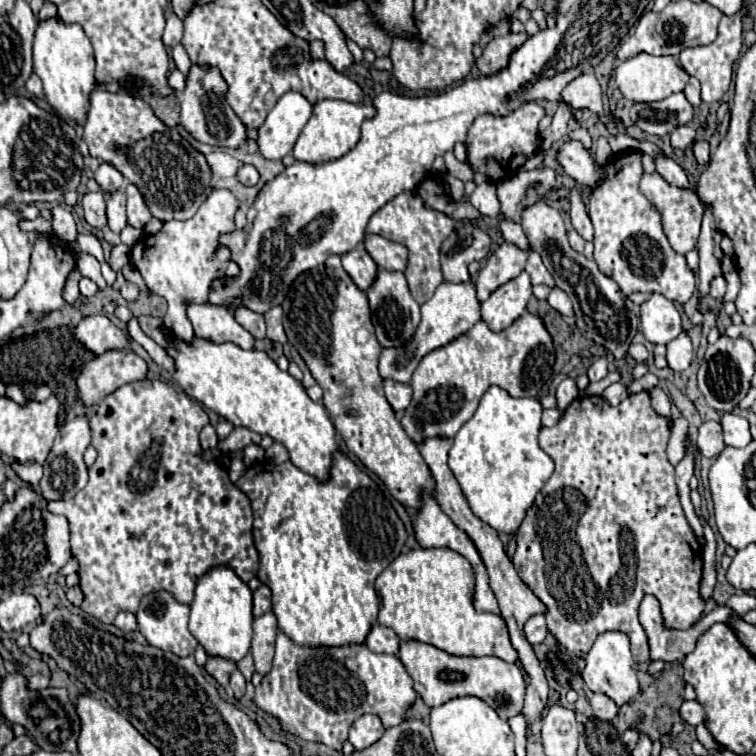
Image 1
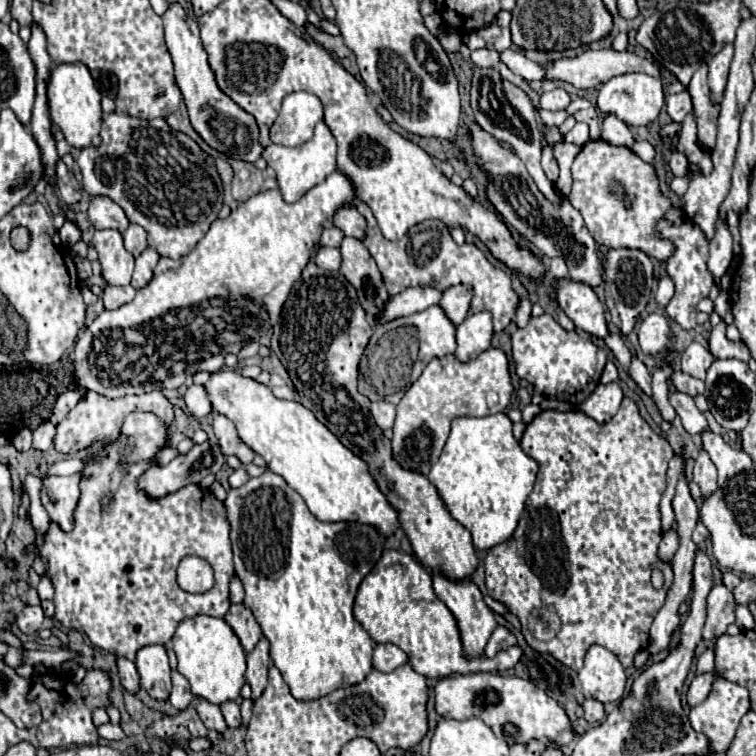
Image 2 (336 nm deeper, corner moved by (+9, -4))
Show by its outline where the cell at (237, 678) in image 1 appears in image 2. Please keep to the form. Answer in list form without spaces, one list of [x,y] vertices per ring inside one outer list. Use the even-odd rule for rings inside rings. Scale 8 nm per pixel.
[[[225,702],[221,704],[221,712],[225,716],[225,722],[229,728],[241,728],[241,714],[239,714],[239,706],[235,702]]]

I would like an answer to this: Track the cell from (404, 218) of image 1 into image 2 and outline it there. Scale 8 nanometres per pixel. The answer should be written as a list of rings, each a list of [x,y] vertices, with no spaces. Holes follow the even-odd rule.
[[[357,202],[357,210],[367,220],[363,244],[371,252],[373,260],[377,262],[377,268],[383,276],[383,282],[385,282],[389,294],[399,294],[409,286],[429,284],[443,292],[455,284],[469,284],[473,288],[469,314],[477,314],[477,312],[485,312],[485,310],[491,312],[495,334],[503,332],[513,322],[515,310],[519,306],[519,298],[511,288],[511,276],[505,270],[495,268],[487,260],[483,250],[477,248],[473,242],[465,242],[461,246],[455,244],[455,240],[449,234],[449,228],[441,220],[425,220],[425,222],[413,226],[405,234],[405,238],[391,242],[391,240],[383,238],[375,216],[371,214],[369,206],[365,206],[365,202]]]

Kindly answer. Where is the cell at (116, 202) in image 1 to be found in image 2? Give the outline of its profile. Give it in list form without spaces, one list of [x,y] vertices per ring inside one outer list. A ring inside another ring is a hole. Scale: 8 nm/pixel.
[[[97,230],[91,242],[99,254],[103,278],[113,286],[127,286],[135,258],[125,250],[121,234],[117,230]]]

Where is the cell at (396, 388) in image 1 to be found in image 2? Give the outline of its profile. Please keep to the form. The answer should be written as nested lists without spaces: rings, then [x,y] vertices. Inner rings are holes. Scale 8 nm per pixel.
[[[373,402],[371,404],[371,416],[375,420],[375,424],[381,428],[381,430],[387,430],[387,428],[393,428],[393,422],[395,422],[395,406],[391,402]]]

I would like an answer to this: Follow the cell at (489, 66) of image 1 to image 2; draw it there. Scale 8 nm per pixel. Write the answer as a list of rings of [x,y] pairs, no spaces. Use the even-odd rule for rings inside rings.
[[[585,50],[583,54],[579,54],[577,58],[569,60],[569,58],[563,58],[563,60],[557,60],[557,62],[551,62],[551,64],[545,64],[545,70],[547,70],[547,78],[551,80],[565,80],[569,84],[573,84],[575,88],[599,88],[601,84],[609,82],[613,76],[619,76],[623,72],[645,72],[649,76],[655,76],[659,78],[661,72],[659,68],[647,60],[647,58],[641,58],[633,52],[617,52],[617,50]]]

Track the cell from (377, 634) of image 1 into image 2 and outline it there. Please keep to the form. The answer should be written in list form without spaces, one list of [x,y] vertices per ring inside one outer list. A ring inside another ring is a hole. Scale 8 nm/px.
[[[377,644],[373,650],[373,666],[381,672],[391,672],[407,662],[407,654],[395,644]]]

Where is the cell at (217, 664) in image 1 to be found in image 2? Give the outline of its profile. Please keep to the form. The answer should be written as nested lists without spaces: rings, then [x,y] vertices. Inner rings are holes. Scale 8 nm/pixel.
[[[195,698],[195,704],[197,704],[197,714],[203,720],[203,724],[207,726],[207,730],[217,732],[217,734],[223,734],[227,730],[227,724],[223,720],[219,706],[209,704],[207,700],[201,700],[201,698]]]

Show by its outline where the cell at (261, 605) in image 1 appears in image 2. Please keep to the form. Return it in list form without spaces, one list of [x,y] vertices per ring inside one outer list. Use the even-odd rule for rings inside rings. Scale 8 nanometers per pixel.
[[[231,604],[229,612],[223,616],[223,620],[231,626],[231,630],[239,638],[245,652],[251,652],[257,646],[257,642],[261,638],[261,628],[259,628],[255,616],[243,604]]]

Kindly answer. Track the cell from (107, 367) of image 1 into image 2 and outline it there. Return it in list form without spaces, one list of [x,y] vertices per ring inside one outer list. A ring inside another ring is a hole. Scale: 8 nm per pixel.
[[[155,390],[151,394],[143,394],[143,396],[125,396],[121,400],[109,400],[109,398],[105,398],[97,392],[87,392],[83,396],[83,400],[67,414],[67,418],[57,424],[57,434],[55,434],[55,440],[53,440],[55,450],[61,452],[61,454],[75,454],[79,450],[93,446],[95,442],[105,442],[105,444],[115,442],[119,438],[119,430],[123,426],[123,420],[131,412],[157,414],[157,418],[161,418],[161,422],[165,426],[171,426],[173,420],[175,420],[173,404],[159,390]]]

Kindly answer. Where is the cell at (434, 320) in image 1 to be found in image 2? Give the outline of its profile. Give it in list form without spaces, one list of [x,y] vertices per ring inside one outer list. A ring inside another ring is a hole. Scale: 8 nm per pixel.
[[[431,306],[413,316],[387,322],[375,328],[365,348],[369,368],[359,372],[361,374],[359,390],[371,400],[387,400],[391,404],[397,404],[399,398],[419,378],[423,368],[433,358],[443,358],[453,352],[455,352],[455,326],[451,324],[451,320],[445,316],[445,312],[439,306]]]

